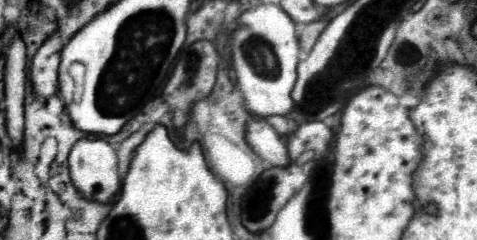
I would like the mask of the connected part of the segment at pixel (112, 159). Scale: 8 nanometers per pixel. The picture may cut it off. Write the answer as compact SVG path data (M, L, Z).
M82 138L74 144L68 156L68 168L70 168L70 180L74 188L86 198L86 200L96 200L100 204L112 202L112 198L120 190L120 176L118 176L118 166L116 166L116 150L100 138Z

